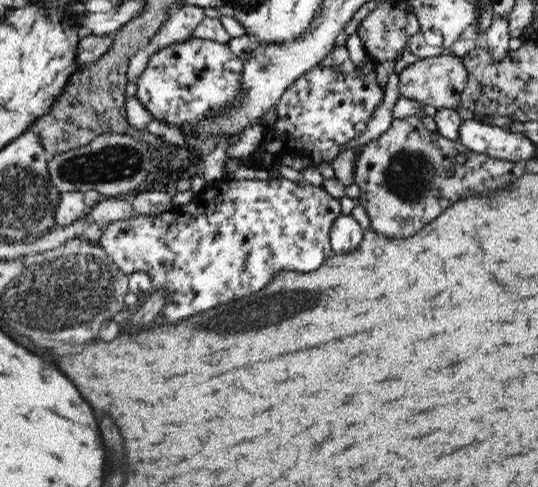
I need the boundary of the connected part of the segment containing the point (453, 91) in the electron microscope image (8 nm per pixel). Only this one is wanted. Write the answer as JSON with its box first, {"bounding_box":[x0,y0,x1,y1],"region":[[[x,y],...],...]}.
{"bounding_box":[399,51,512,127],"region":[[[445,51],[445,53],[440,54],[440,56],[432,56],[430,58],[422,59],[418,58],[414,64],[405,68],[399,74],[399,89],[402,97],[417,100],[424,104],[430,104],[430,106],[434,106],[436,109],[457,109],[458,115],[460,115],[462,121],[475,118],[476,120],[485,122],[486,118],[488,118],[488,120],[498,127],[511,123],[512,120],[509,118],[501,116],[490,118],[486,115],[478,115],[477,113],[461,106],[460,94],[467,87],[468,75],[462,57]]]}

